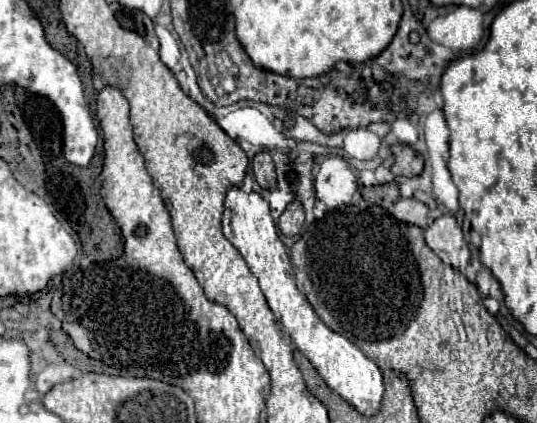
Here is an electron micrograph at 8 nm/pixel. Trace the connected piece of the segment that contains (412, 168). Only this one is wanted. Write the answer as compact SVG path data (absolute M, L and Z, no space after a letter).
M395 144L395 146L391 146L391 154L395 156L395 162L391 166L393 174L397 174L397 176L419 176L423 172L423 158L413 148L403 146L403 144Z

